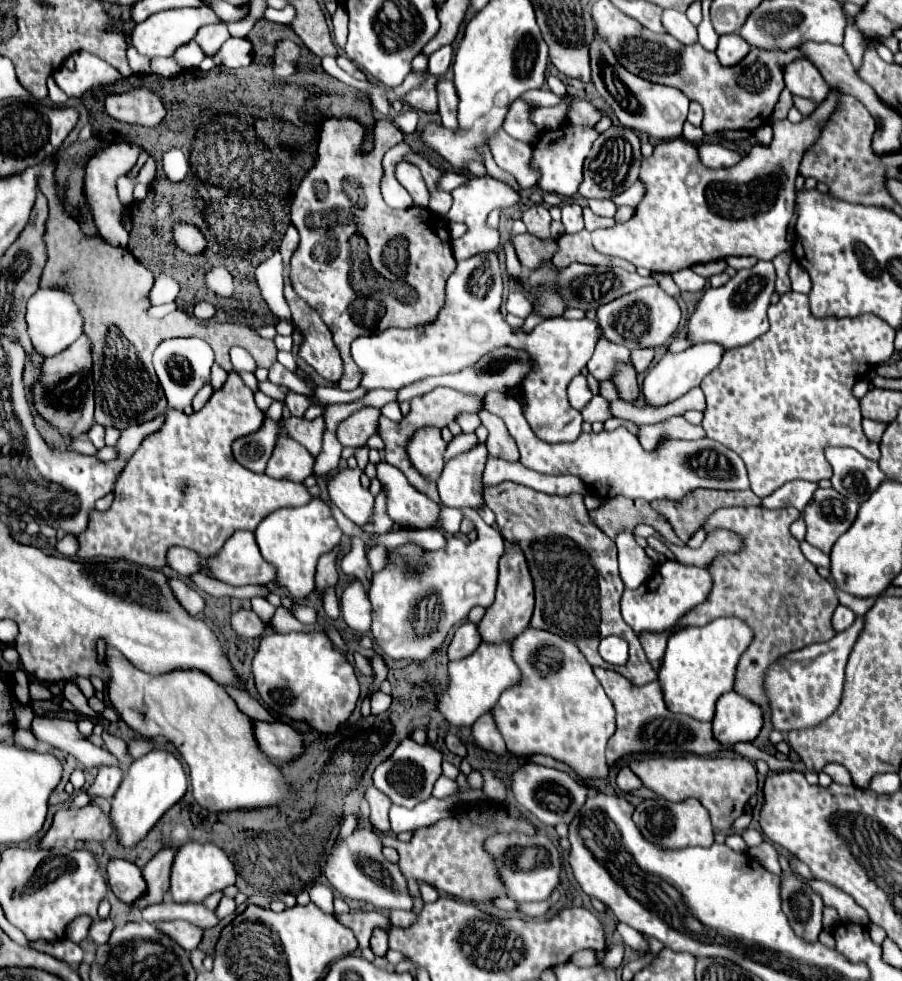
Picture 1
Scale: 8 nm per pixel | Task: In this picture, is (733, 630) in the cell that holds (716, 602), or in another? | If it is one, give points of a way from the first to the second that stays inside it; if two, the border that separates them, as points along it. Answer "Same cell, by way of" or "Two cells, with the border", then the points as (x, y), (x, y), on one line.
Two cells, with the border (699, 626), (705, 626), (707, 623), (721, 617), (741, 619), (752, 631), (752, 640), (750, 640), (749, 648), (746, 648), (741, 657)

